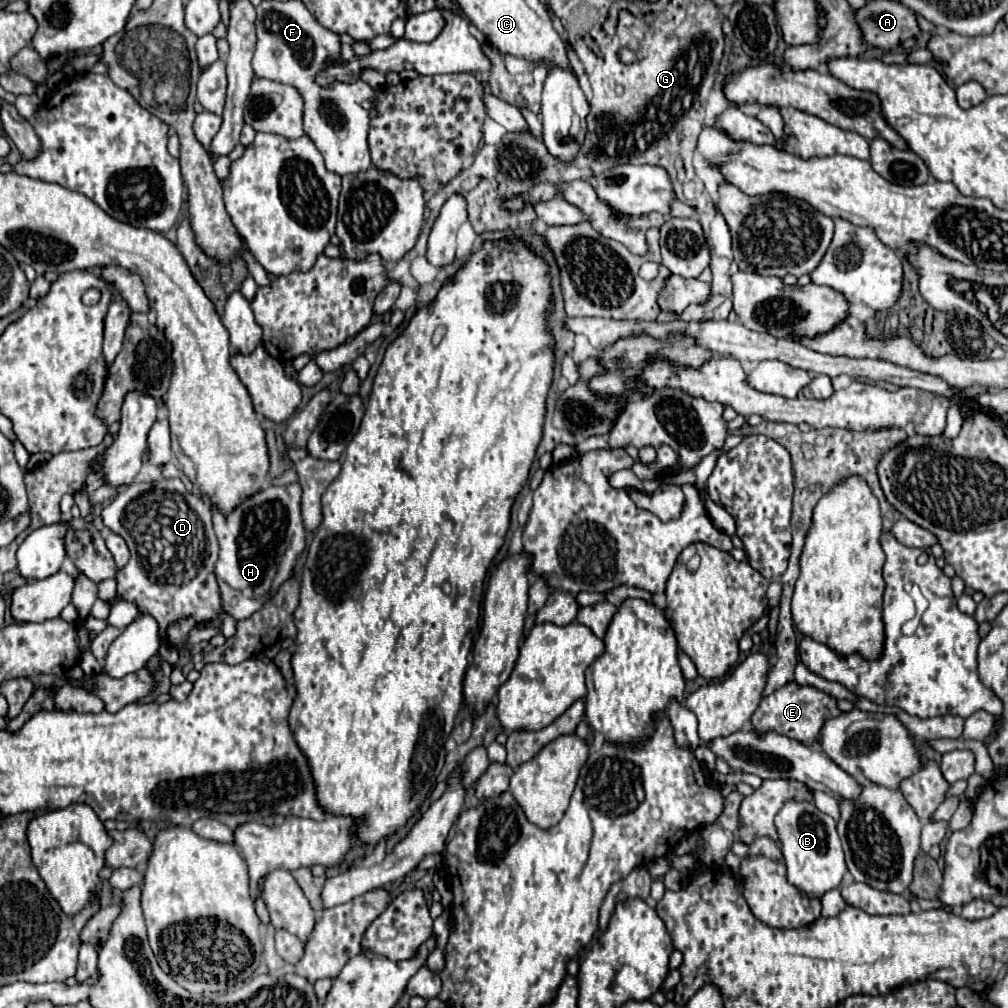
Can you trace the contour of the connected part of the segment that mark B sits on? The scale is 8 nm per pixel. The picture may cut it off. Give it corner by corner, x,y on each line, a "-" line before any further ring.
788,801
776,817
776,829
782,841
790,885
798,887
806,897
822,897
826,891
840,887
848,867
836,833
836,821
832,817
818,813
814,803

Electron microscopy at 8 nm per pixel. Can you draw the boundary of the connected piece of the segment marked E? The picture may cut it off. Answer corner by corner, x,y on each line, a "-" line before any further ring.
786,683
784,687
776,689
772,695
762,697
760,707
756,709
756,713
752,715
752,727
758,733
766,733
766,731
776,731
778,735
796,739
804,745
818,745
818,737
820,737
820,729
822,725
832,719
838,717
842,711
838,709
838,701
816,689
816,687
802,687
798,683

